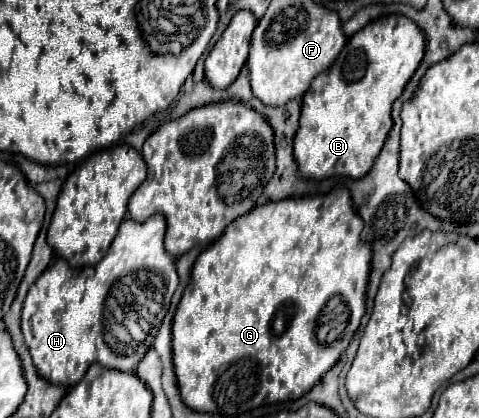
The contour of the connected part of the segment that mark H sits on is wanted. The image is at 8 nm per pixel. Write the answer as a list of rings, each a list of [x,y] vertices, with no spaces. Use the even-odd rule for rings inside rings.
[[[160,214],[146,222],[124,220],[110,250],[96,266],[78,270],[56,260],[30,286],[22,310],[22,334],[42,378],[74,386],[94,362],[122,372],[136,370],[178,288],[174,258],[162,246],[164,234],[166,218]],[[112,338],[122,346],[112,346]]]

